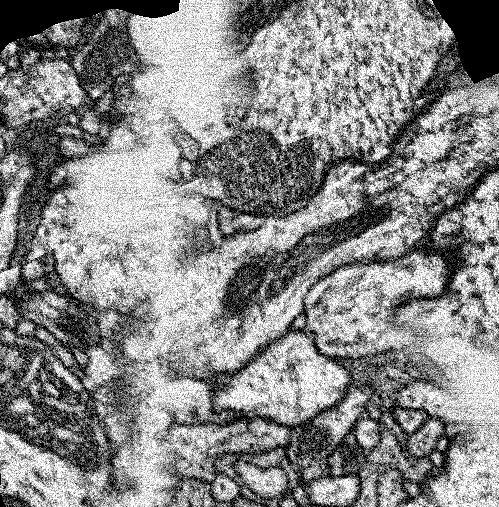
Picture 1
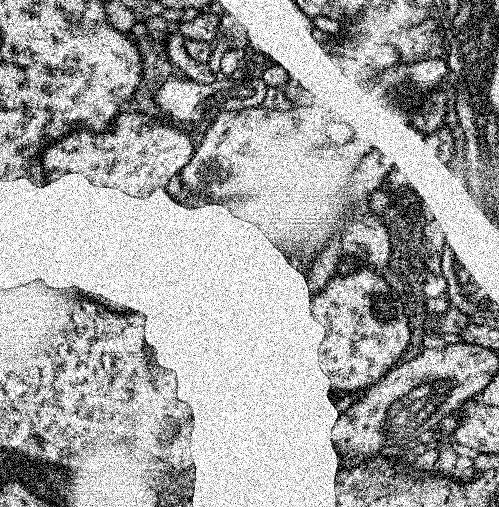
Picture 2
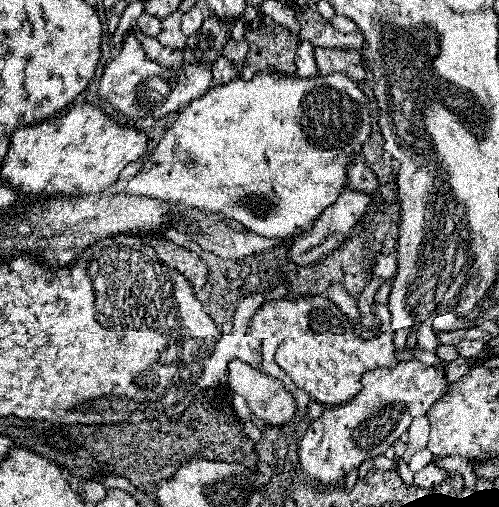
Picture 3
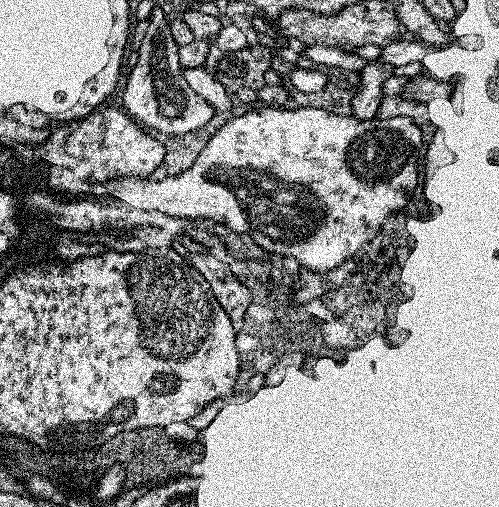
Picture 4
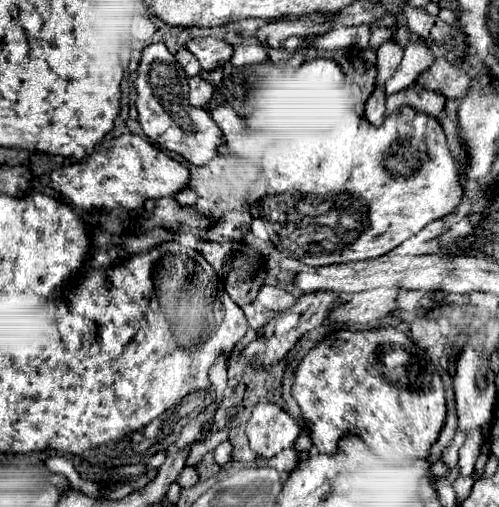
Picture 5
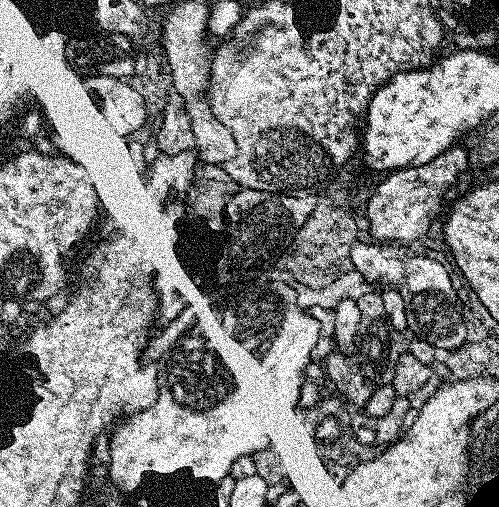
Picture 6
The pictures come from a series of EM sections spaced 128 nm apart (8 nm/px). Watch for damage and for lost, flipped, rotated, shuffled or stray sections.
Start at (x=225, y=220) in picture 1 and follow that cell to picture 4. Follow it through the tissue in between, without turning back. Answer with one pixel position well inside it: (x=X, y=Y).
(x=235, y=299)

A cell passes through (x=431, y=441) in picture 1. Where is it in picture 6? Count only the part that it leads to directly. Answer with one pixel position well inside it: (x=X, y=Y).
(x=408, y=374)

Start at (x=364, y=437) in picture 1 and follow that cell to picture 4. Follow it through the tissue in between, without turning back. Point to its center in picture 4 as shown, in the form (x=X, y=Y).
(x=230, y=39)

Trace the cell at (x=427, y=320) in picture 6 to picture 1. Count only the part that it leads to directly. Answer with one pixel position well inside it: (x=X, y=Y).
(x=315, y=439)

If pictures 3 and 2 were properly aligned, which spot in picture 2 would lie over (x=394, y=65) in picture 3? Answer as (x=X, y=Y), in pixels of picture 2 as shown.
(x=468, y=39)

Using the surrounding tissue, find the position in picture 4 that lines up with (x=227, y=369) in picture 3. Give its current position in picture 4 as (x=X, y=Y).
(x=205, y=403)

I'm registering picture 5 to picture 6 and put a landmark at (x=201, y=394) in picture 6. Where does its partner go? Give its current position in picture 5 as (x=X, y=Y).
(x=359, y=204)

